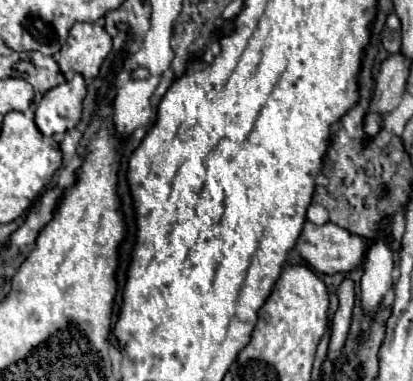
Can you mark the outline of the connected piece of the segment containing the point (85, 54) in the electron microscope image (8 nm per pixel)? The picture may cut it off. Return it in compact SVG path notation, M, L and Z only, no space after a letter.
M76 22L62 50L56 54L63 74L78 73L84 78L96 78L102 62L112 50L112 38L102 24Z

